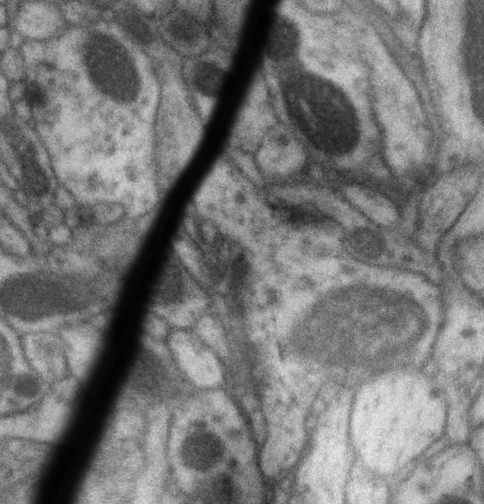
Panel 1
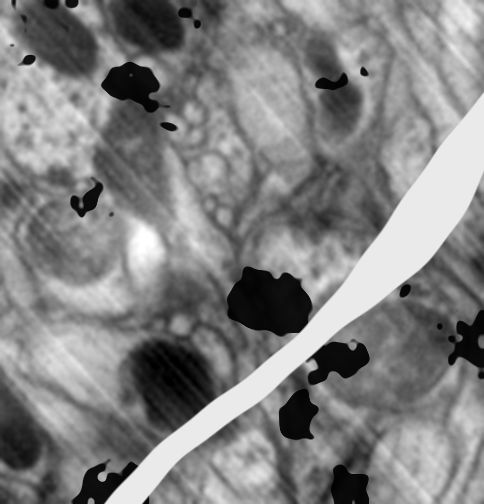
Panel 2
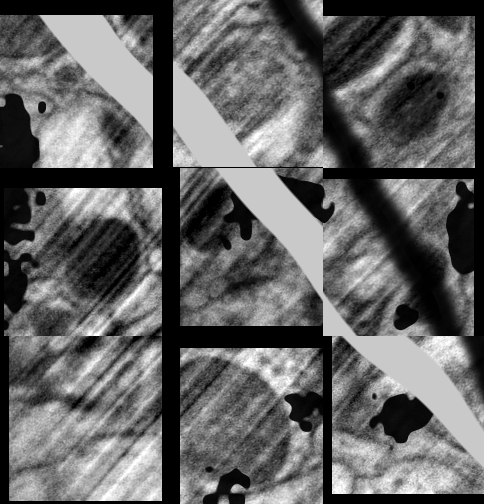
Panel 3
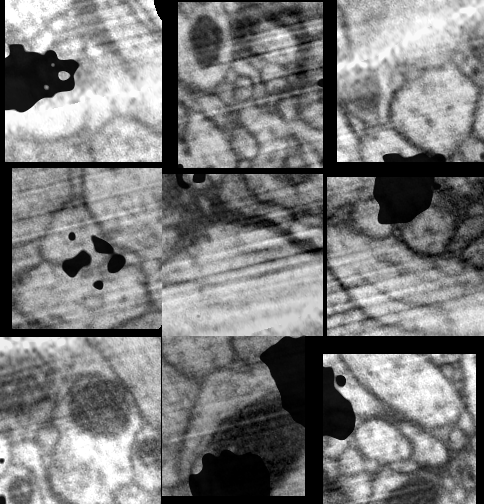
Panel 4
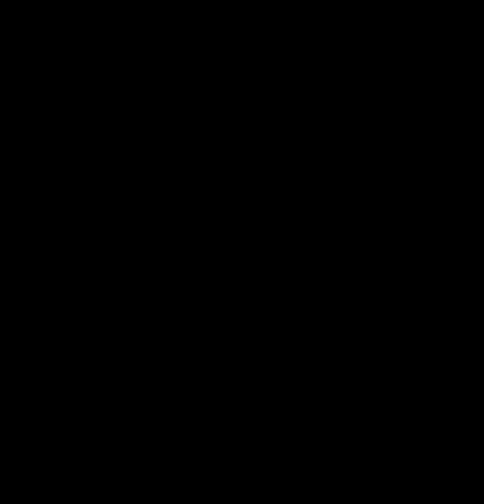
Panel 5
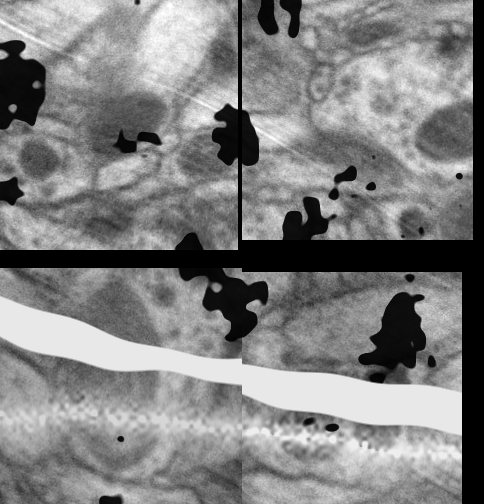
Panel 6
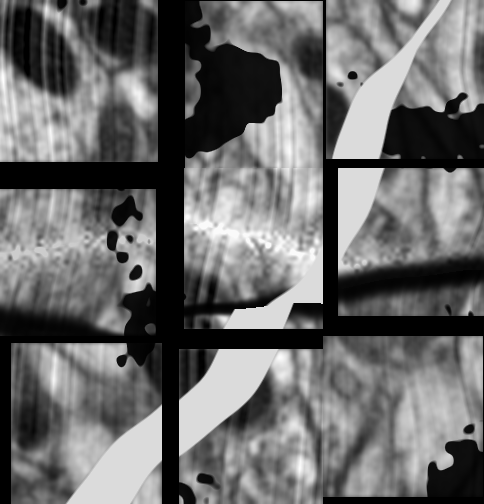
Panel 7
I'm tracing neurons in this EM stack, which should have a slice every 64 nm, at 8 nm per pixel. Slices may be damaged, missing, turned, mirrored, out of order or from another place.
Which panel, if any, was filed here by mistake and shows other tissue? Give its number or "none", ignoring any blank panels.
4

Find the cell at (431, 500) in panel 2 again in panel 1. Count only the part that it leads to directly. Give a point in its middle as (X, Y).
(397, 413)

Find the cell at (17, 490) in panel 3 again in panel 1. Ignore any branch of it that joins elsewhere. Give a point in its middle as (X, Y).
(365, 494)

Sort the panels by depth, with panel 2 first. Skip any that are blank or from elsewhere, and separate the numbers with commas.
2, 7, 3, 6, 1

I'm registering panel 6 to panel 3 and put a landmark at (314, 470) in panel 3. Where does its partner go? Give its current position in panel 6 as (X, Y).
(153, 488)

